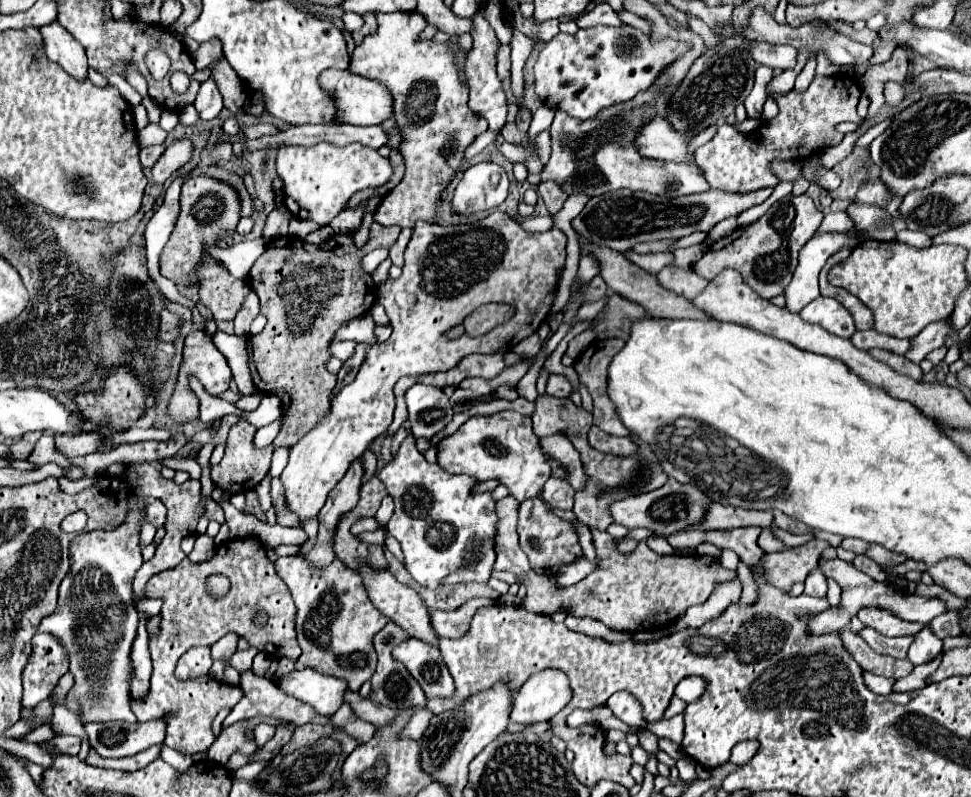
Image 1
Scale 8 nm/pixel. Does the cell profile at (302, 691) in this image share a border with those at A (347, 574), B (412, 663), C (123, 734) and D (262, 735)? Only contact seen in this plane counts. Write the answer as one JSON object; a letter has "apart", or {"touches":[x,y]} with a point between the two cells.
{"A":{"touches":[324,674]},"B":"apart","C":"apart","D":"apart"}

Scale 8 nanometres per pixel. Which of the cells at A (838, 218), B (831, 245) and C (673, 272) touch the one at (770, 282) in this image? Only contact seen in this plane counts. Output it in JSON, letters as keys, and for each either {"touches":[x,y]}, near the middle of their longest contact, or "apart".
{"A":{"touches":[821,221]},"B":{"touches":[797,263]},"C":{"touches":[699,275]}}

